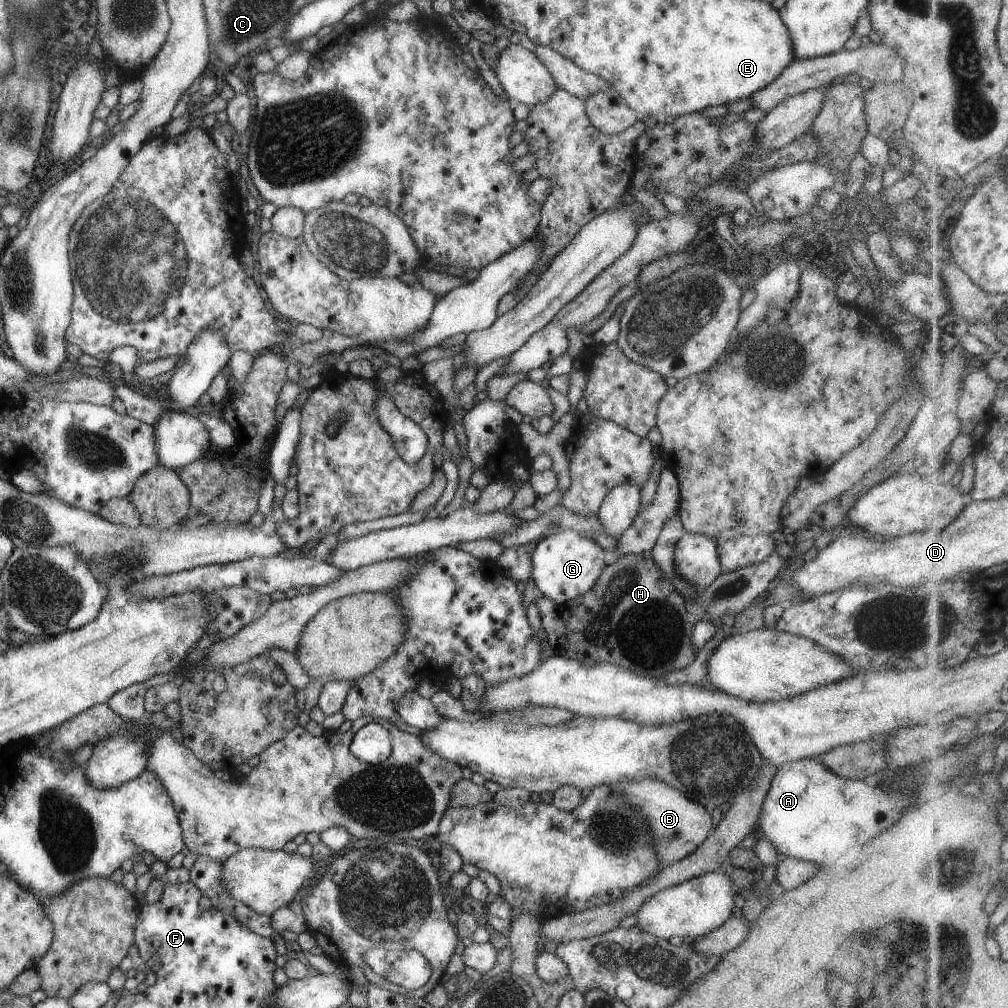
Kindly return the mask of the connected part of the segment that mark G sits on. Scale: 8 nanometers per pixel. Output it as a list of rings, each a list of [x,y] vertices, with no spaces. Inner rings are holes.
[[[567,528],[541,538],[530,554],[530,577],[536,586],[535,591],[539,595],[551,598],[558,607],[563,603],[566,604],[568,600],[574,599],[577,595],[587,592],[592,587],[592,584],[595,584],[595,579],[599,576],[604,566],[603,548],[593,539],[584,537],[577,531]]]

